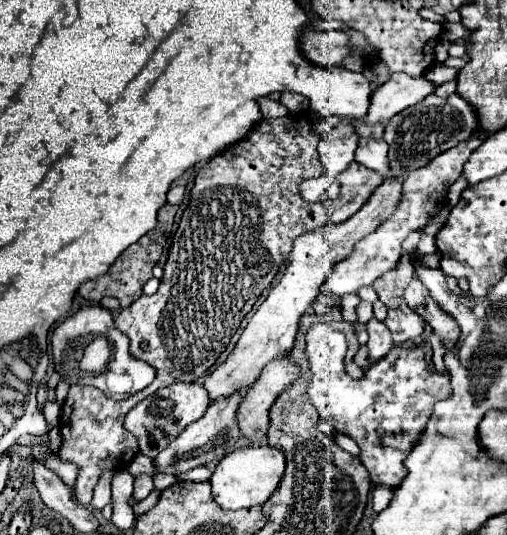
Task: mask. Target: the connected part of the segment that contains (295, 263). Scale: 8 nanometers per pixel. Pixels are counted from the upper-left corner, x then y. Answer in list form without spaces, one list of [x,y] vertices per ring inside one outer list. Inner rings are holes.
[[[385,178],[385,182],[371,194],[369,202],[349,220],[335,226],[313,230],[305,236],[299,236],[293,242],[293,250],[289,254],[283,278],[279,280],[279,284],[271,286],[267,300],[251,316],[249,324],[245,326],[239,342],[235,344],[227,360],[221,362],[205,378],[203,386],[207,388],[211,402],[219,398],[229,398],[231,394],[239,390],[251,388],[253,382],[259,378],[259,372],[265,368],[265,364],[269,364],[271,360],[283,358],[293,348],[299,318],[305,312],[313,312],[311,302],[319,294],[319,286],[325,282],[325,278],[329,278],[329,270],[333,270],[337,262],[345,260],[353,252],[355,242],[365,238],[365,234],[371,234],[373,230],[377,230],[377,226],[381,226],[381,222],[389,218],[389,214],[393,212],[393,206],[397,206],[397,202],[401,200],[401,186],[403,186],[403,178]]]

